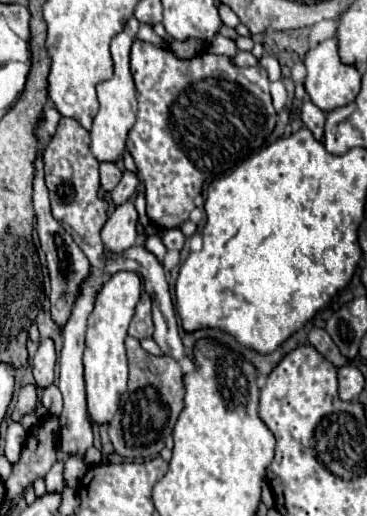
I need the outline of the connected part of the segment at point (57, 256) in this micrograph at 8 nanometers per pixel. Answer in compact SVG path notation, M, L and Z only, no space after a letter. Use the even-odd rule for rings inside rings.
M39 152L35 166L37 166L37 172L35 172L35 182L33 182L33 204L35 204L35 214L37 214L37 232L41 238L41 246L47 254L47 268L49 268L49 278L51 278L51 296L49 296L51 318L61 328L61 326L65 326L65 318L69 318L69 310L73 310L73 302L77 300L77 286L81 286L81 278L85 278L85 274L91 274L91 264L85 258L85 254L81 252L81 248L73 242L73 238L51 216L49 192L43 182L41 152Z

